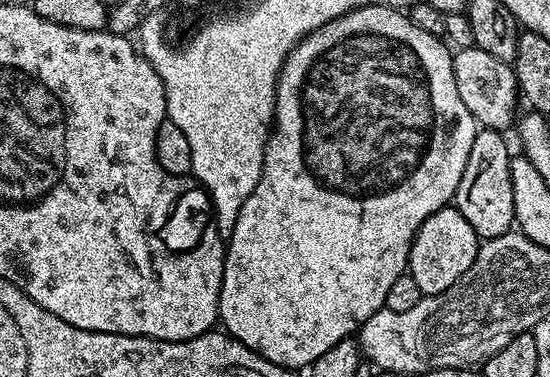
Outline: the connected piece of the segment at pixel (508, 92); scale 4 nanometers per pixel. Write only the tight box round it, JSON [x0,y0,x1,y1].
[453,46,519,132]

